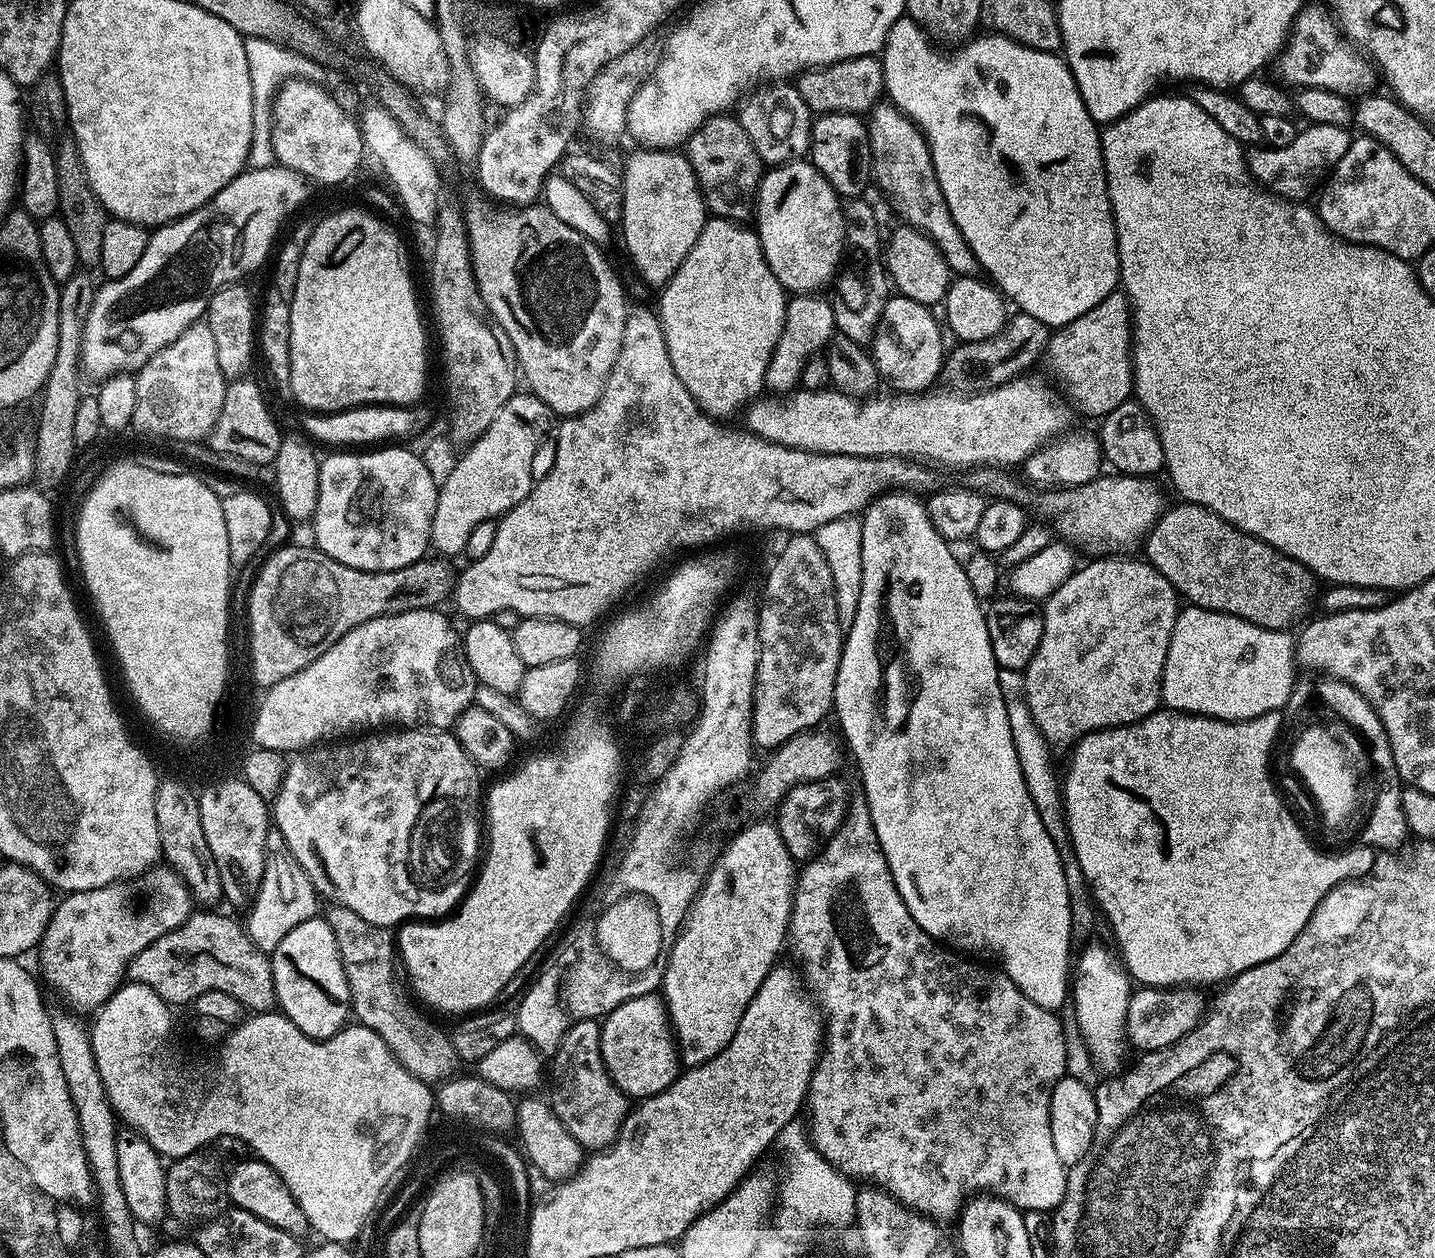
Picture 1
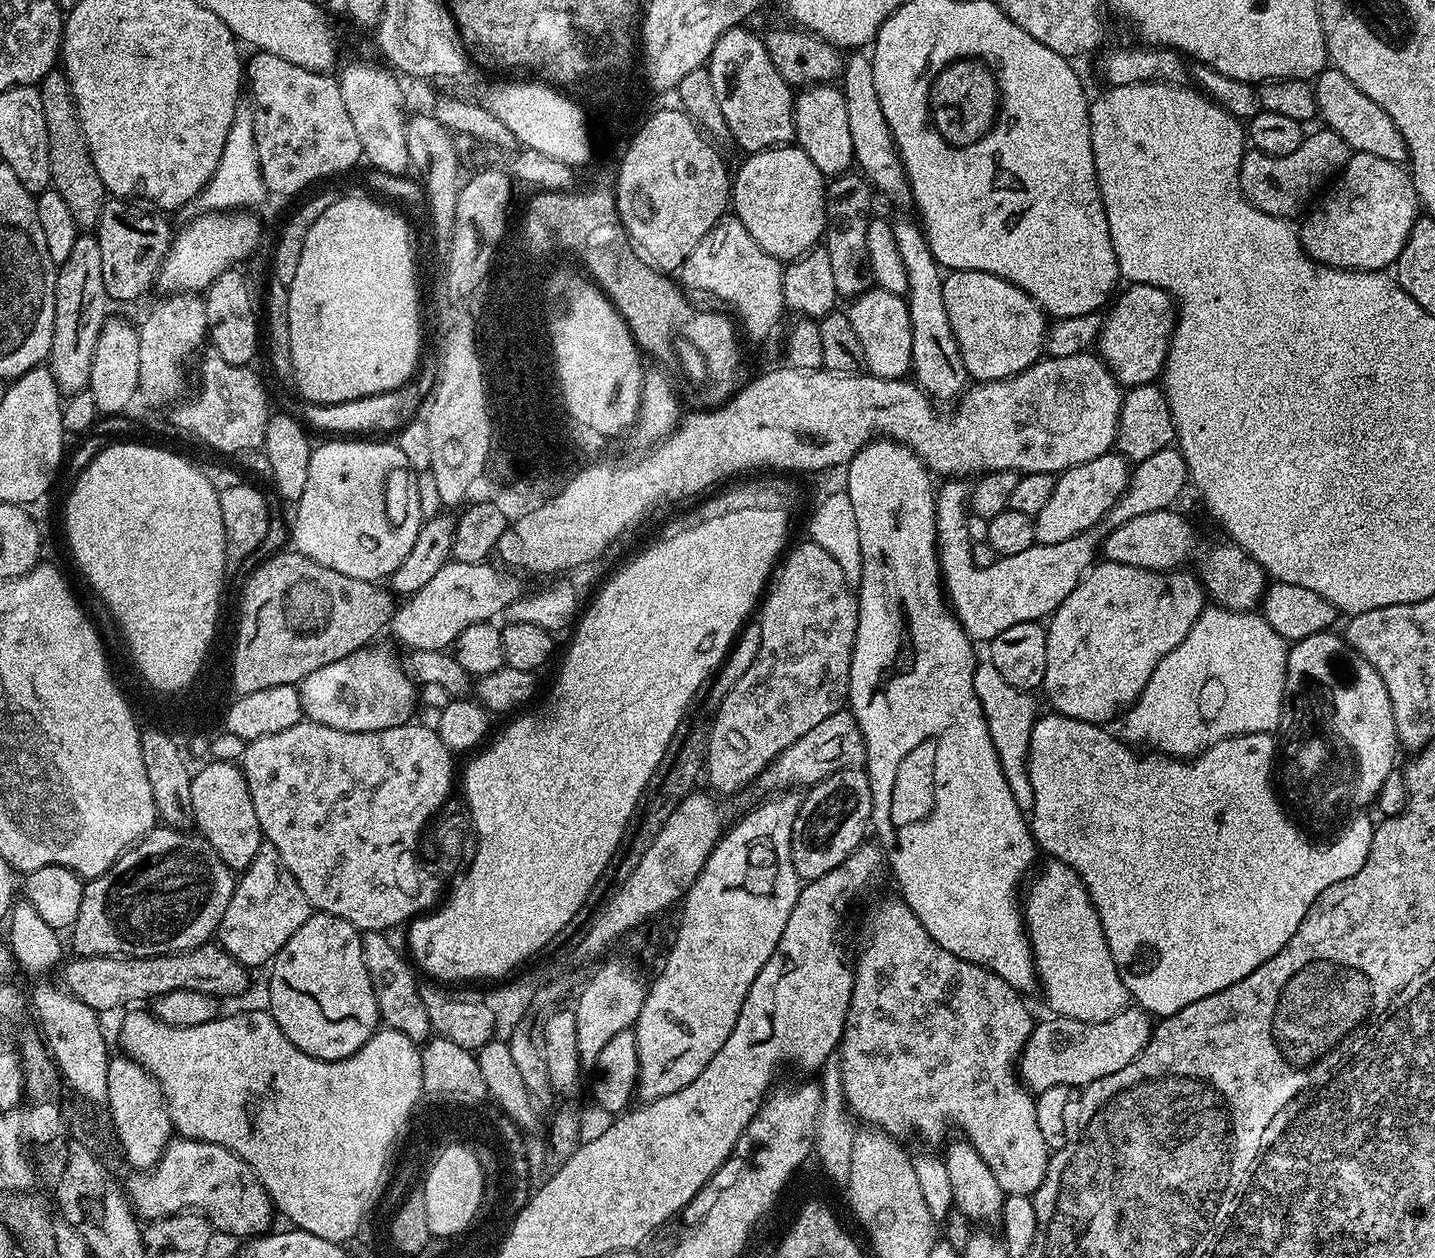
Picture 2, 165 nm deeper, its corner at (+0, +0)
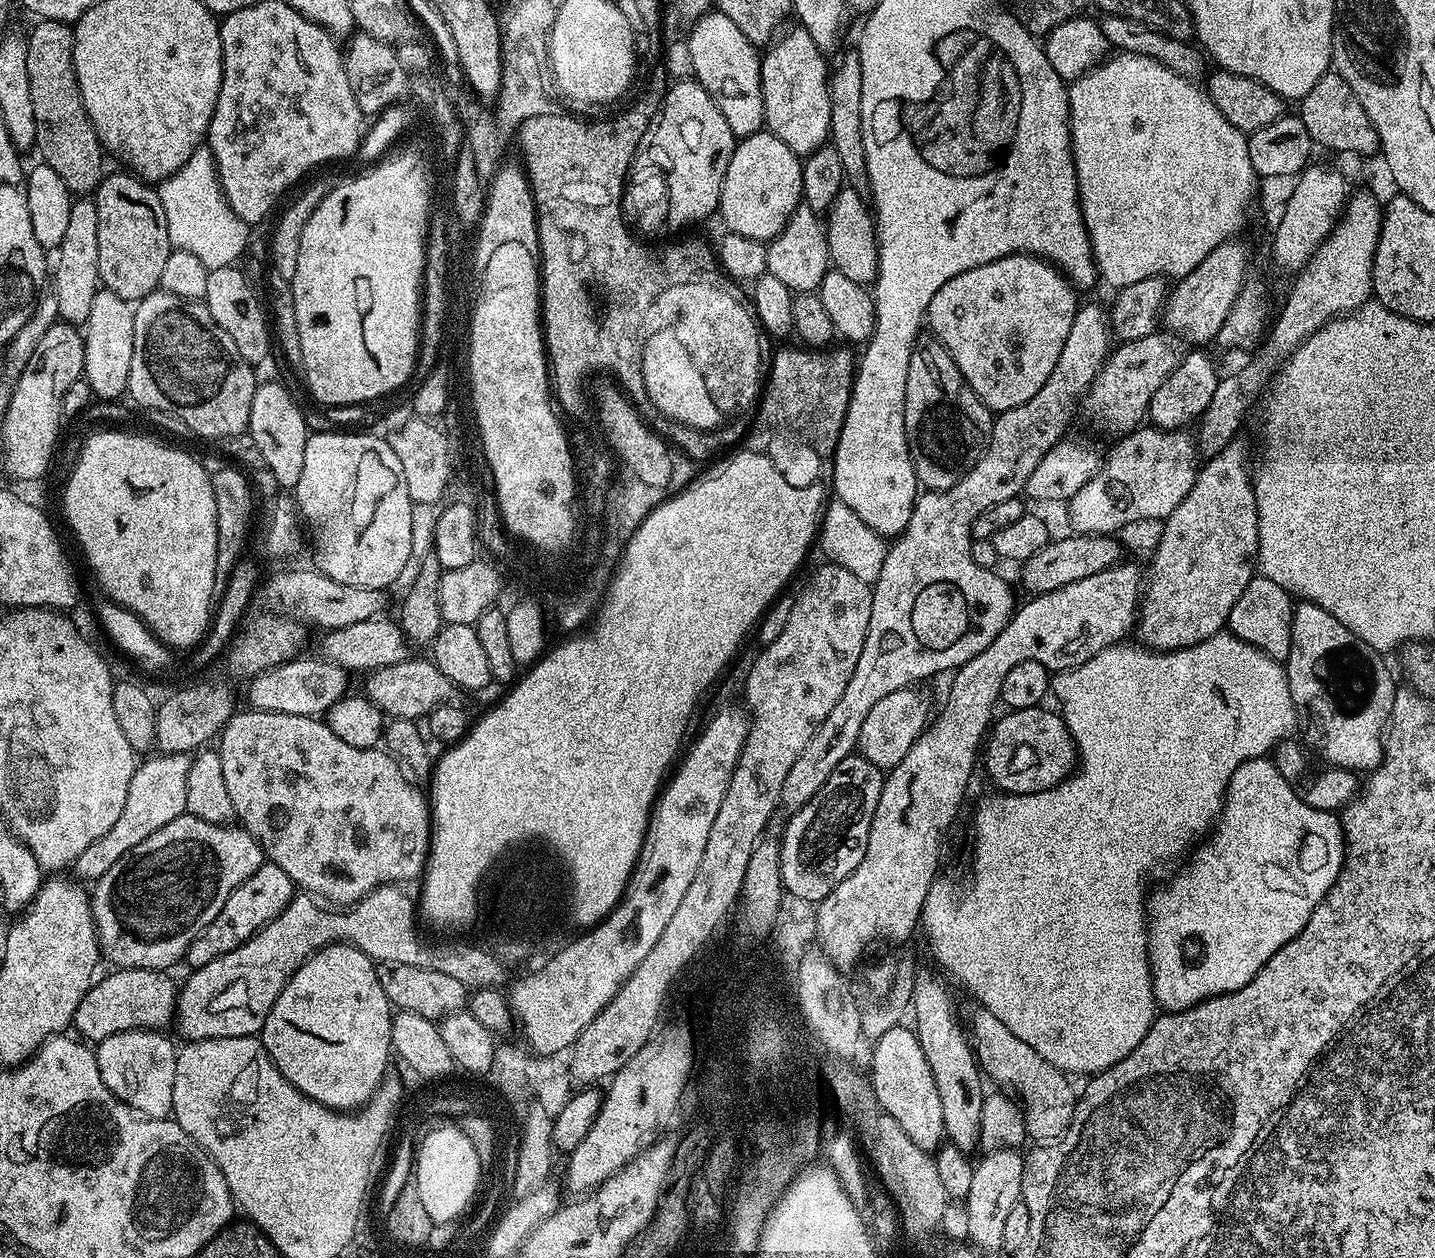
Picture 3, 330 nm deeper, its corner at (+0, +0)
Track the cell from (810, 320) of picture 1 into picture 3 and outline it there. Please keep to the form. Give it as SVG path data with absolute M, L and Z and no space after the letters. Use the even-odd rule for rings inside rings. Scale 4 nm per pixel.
M801 202L786 222L783 230L766 244L766 270L779 278L793 294L816 292L824 275L830 271L828 234L821 213L810 210Z

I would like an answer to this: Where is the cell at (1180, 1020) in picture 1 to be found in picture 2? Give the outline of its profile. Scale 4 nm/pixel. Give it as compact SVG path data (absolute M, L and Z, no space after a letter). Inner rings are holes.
M1126 1006L1117 1016L1112 1016L1109 1020L1075 1020L1072 1016L1057 1015L1053 1015L1051 1019L1044 1020L1041 1024L1039 1021L1033 1027L1026 1046L1020 1052L1018 1075L1024 1087L1033 1094L1058 1086L1080 1090L1090 1082L1101 1080L1110 1074L1118 1074L1118 1070L1130 1066L1130 1062L1134 1062L1134 1058L1147 1046L1154 1027L1153 1017L1139 1006Z

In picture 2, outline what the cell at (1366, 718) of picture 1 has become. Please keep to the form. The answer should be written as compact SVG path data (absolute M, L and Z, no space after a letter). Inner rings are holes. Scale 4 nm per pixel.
M1329 630L1310 634L1310 638L1302 638L1295 641L1288 649L1288 686L1295 686L1300 678L1300 668L1308 674L1316 674L1324 682L1340 682L1334 686L1336 700L1338 700L1338 718L1340 718L1340 732L1344 734L1348 743L1356 748L1360 757L1361 791L1359 800L1369 805L1375 801L1376 795L1382 790L1382 782L1390 778L1390 774L1397 767L1396 752L1398 753L1398 741L1396 739L1396 727L1394 726L1394 706L1390 706L1390 694L1386 694L1386 682L1382 682L1382 674L1366 662L1353 648L1343 635ZM1342 668L1352 668L1348 674L1342 674ZM1336 672L1340 674L1336 680ZM1348 682L1348 684L1344 684Z

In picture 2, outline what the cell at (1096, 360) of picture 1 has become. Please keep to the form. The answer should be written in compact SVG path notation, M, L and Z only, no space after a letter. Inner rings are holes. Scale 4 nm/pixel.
M1129 283L1127 287L1111 301L1094 348L1117 382L1130 389L1153 383L1163 373L1172 332L1176 329L1178 308L1172 295L1158 286Z

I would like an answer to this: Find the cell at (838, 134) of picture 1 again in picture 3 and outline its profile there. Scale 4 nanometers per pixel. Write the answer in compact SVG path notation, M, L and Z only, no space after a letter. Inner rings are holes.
M793 27L793 32L788 32L784 37L773 39L772 43L763 49L760 58L760 77L762 78L762 102L764 103L764 123L767 131L772 132L794 154L801 158L808 156L814 150L825 147L830 140L830 90L828 77L830 64L825 53L814 46L814 38L806 34L802 27Z

